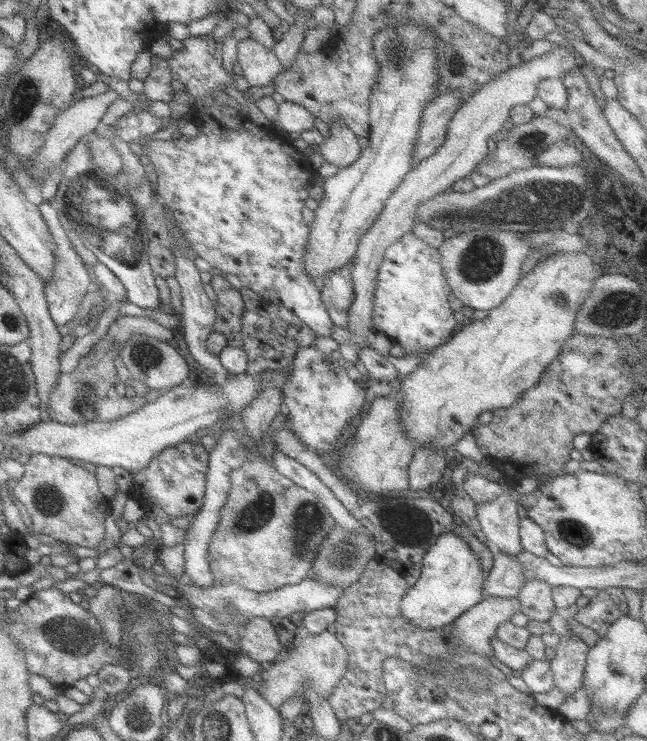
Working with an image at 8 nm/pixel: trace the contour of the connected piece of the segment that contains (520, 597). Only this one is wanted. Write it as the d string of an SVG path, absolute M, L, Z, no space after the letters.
M525 580L519 587L516 596L518 611L524 614L528 620L547 623L552 612L556 610L550 589L544 580Z

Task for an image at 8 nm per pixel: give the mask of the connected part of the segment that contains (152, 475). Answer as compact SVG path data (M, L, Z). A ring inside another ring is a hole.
M189 440L162 450L143 470L129 472L129 498L135 500L146 513L151 508L161 508L169 517L194 514L201 506L204 494L207 453L208 450L201 444L196 445Z

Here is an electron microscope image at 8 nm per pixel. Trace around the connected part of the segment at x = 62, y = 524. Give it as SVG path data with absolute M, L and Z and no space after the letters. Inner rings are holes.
M35 453L22 462L23 474L10 493L25 508L33 530L66 545L96 549L105 534L103 519L109 513L109 500L99 494L94 474L60 456Z

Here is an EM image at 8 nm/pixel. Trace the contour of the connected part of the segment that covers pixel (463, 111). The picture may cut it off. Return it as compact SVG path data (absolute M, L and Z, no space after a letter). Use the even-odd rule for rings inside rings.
M560 43L545 54L531 60L520 62L493 77L477 89L451 116L447 122L443 142L435 152L411 168L394 188L385 202L377 219L367 228L357 244L356 254L351 264L351 287L353 296L347 309L346 330L349 330L351 342L339 344L334 357L354 365L359 359L357 353L364 348L363 341L370 340L373 293L375 292L376 274L383 258L383 252L397 242L403 234L413 227L413 214L419 202L425 202L438 193L450 188L453 182L468 177L470 172L482 161L487 153L487 138L499 137L506 130L508 112L512 106L527 104L536 96L536 86L546 78L560 79L564 74L576 68L575 59L565 43Z

